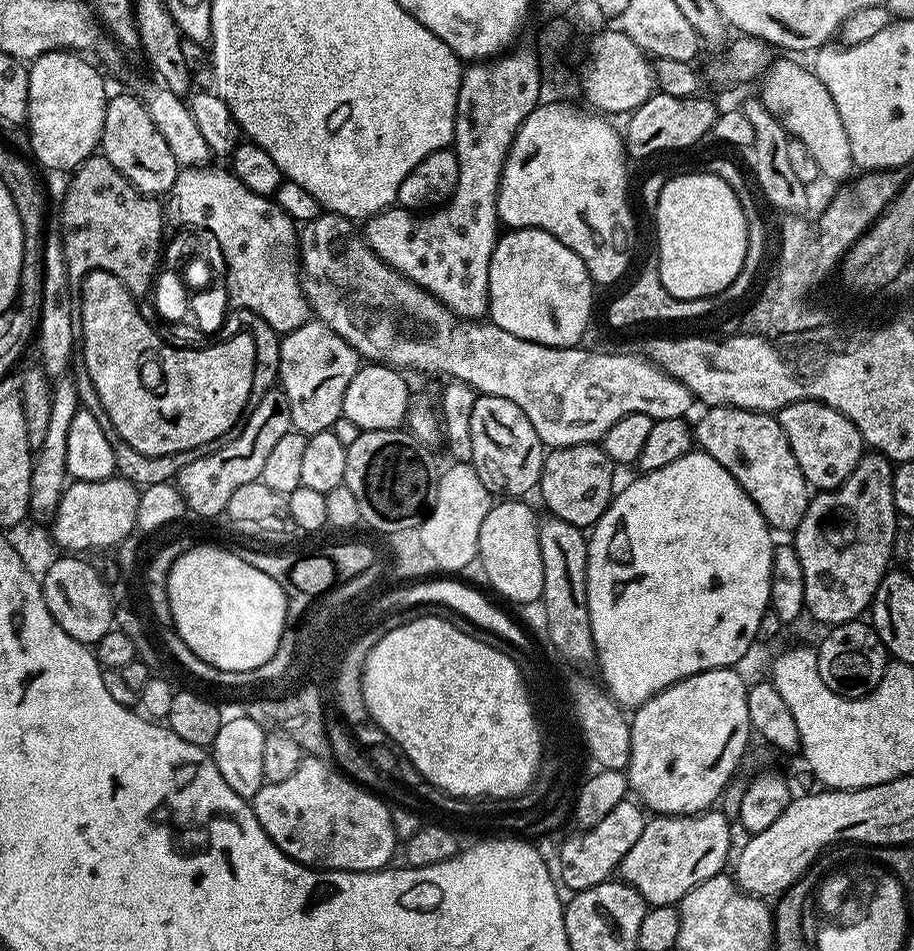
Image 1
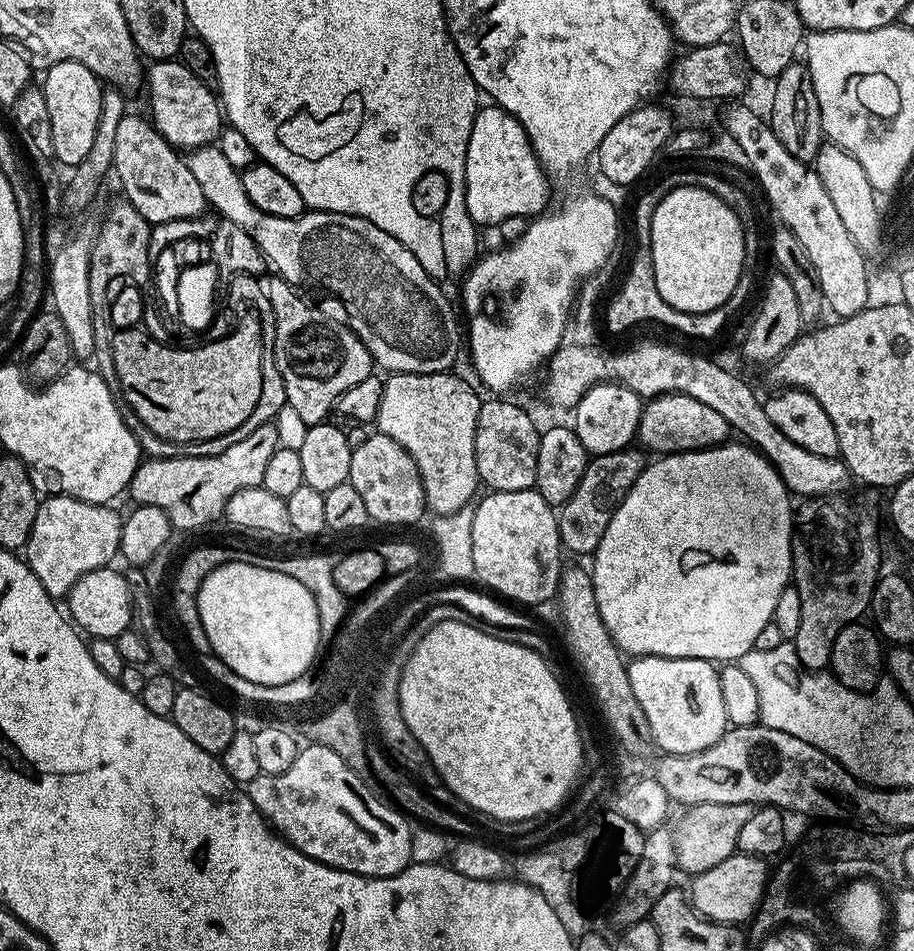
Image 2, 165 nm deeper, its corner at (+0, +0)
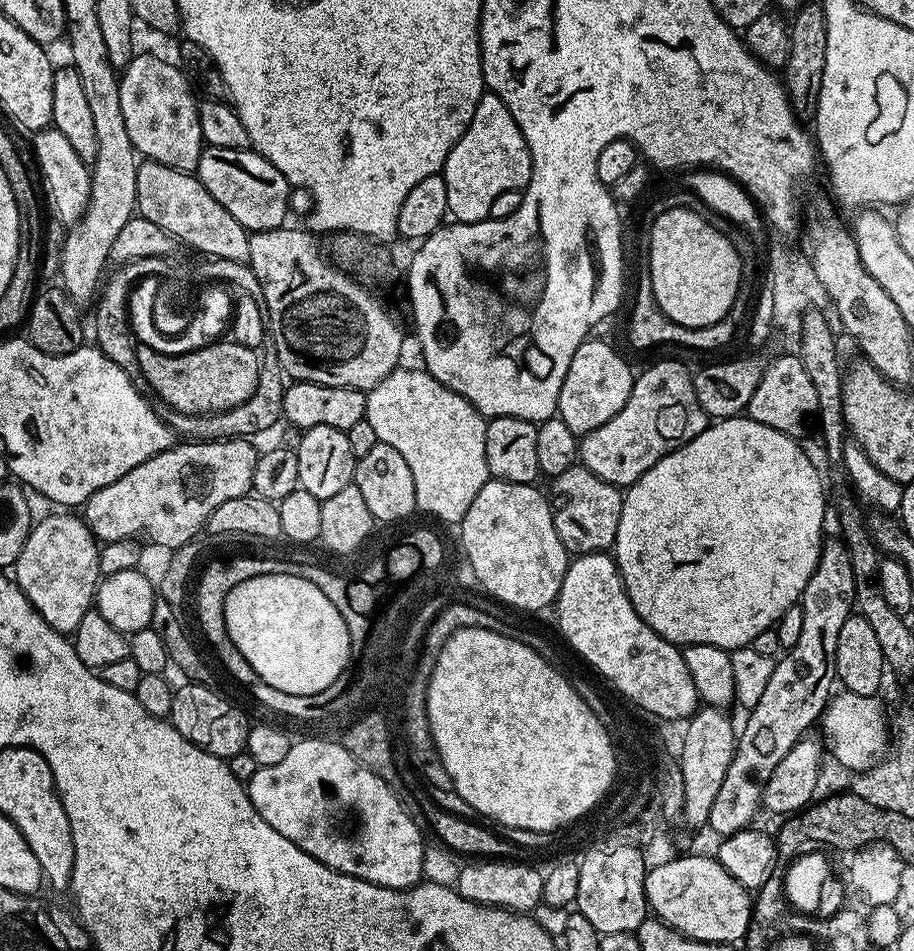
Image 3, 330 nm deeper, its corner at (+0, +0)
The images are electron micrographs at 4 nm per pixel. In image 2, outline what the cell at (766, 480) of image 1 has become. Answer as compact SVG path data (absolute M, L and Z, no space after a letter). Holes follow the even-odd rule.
M670 392L663 396L653 396L645 403L640 422L636 425L636 436L645 444L645 449L653 448L656 454L671 454L715 448L729 439L730 429L726 418L722 418L718 410L710 410L706 402Z

